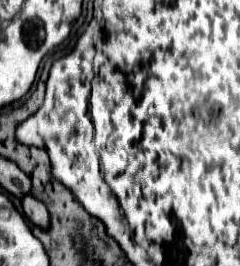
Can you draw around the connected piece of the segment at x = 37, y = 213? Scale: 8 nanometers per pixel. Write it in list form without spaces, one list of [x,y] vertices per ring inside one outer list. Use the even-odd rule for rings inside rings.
[[[23,195],[21,197],[21,205],[23,205],[23,211],[25,215],[39,227],[49,227],[49,211],[47,207],[35,199],[33,195]]]

